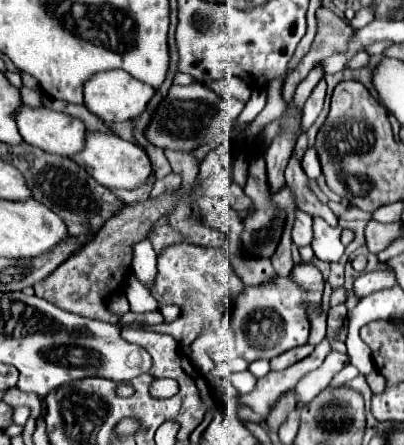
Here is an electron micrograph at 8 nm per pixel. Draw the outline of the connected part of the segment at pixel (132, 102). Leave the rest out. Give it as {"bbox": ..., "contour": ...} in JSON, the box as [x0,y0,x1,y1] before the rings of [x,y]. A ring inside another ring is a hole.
{"bbox":[85,71,155,123],"contour":[[[107,71],[107,73],[97,73],[87,81],[85,85],[85,107],[101,117],[107,123],[119,123],[119,121],[133,121],[143,115],[147,103],[153,99],[155,89],[133,79],[129,73],[123,71]]]}

